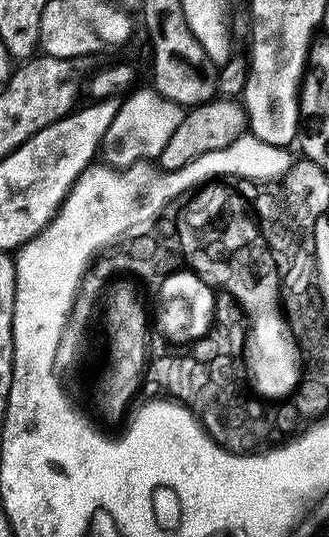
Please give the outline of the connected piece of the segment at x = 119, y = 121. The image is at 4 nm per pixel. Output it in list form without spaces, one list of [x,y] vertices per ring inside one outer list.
[[[150,88],[132,95],[124,102],[122,100],[102,141],[102,154],[107,158],[105,161],[111,167],[121,168],[159,157],[176,128],[180,126],[185,113],[181,105],[165,100]]]

